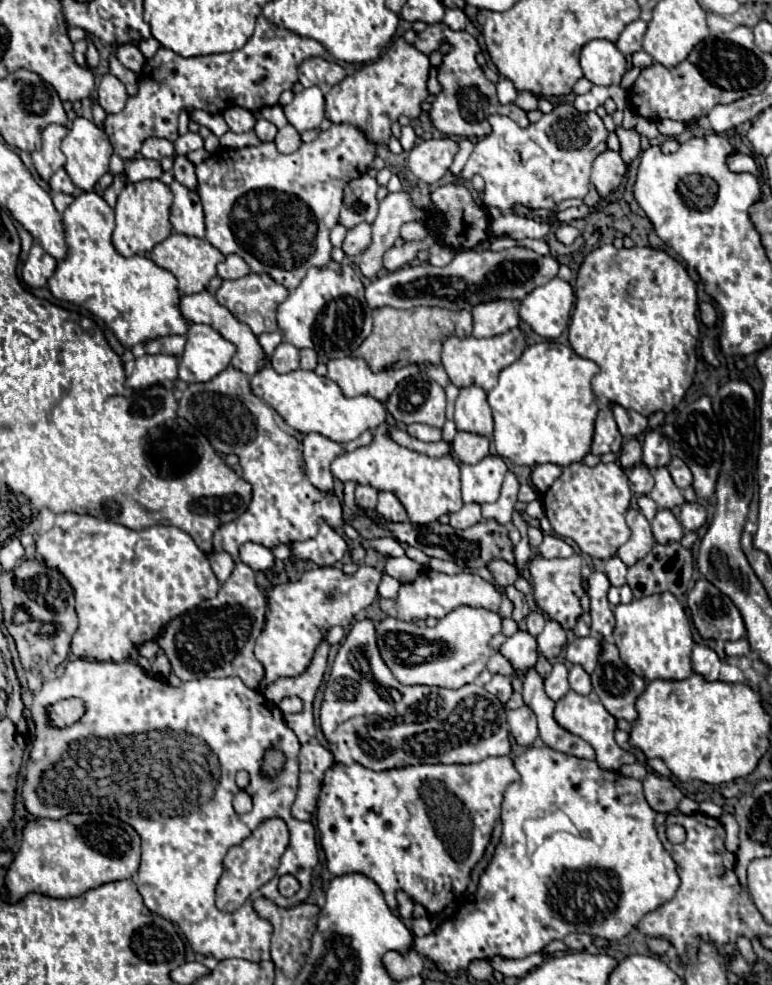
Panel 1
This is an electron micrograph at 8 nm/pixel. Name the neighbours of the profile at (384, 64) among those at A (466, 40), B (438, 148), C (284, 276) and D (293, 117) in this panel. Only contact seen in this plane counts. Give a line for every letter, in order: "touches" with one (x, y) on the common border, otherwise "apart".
A: touches (420, 50)
B: apart
C: touches (358, 130)
D: touches (324, 104)

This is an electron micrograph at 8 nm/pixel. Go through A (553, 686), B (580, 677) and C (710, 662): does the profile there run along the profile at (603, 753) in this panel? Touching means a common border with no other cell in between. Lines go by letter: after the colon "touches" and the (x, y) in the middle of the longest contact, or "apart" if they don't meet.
A: touches (562, 697)
B: touches (580, 694)
C: apart

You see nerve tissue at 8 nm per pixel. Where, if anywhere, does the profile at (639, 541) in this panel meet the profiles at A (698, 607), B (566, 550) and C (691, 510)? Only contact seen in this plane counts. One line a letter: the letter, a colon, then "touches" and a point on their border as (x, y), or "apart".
A: apart
B: apart
C: apart

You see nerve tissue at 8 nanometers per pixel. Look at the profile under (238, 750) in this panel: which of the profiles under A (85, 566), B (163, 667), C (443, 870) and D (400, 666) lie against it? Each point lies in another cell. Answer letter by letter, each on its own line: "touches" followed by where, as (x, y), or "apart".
A: touches (105, 661)
B: touches (155, 677)
C: touches (317, 836)
D: apart

